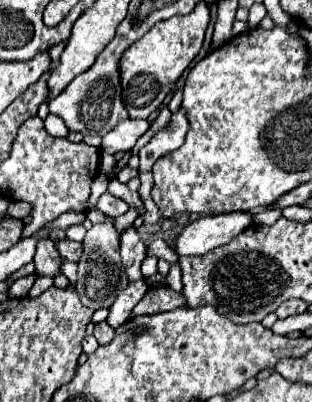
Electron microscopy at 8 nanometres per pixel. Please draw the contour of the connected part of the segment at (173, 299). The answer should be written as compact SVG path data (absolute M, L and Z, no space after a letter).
M156 287L148 289L148 293L142 297L142 301L134 307L132 317L136 315L152 315L152 313L162 313L170 311L176 307L186 305L186 299L182 293L176 293L172 287Z

